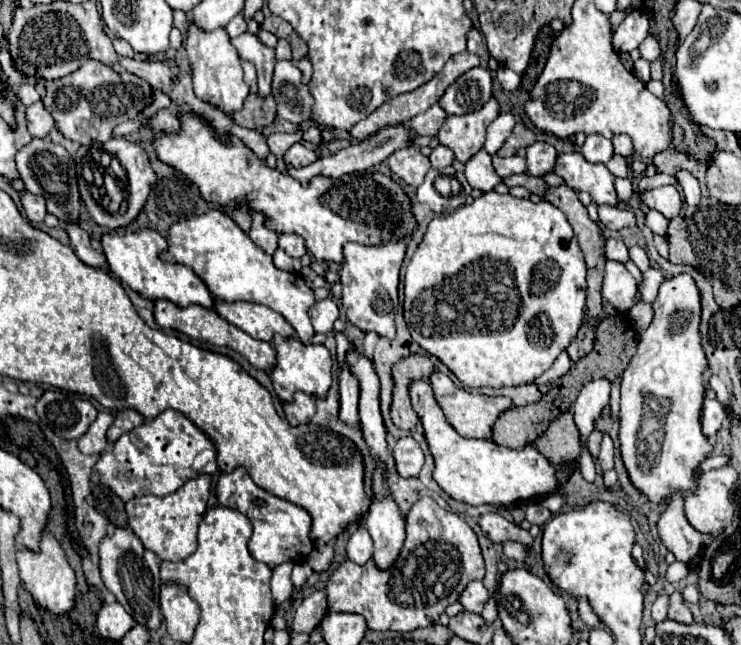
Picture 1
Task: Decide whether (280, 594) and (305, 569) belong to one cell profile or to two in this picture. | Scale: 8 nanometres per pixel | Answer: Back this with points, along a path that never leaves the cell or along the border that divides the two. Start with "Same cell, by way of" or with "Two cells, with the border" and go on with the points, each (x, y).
Two cells, with the border (293, 588), (291, 572), (294, 563)

